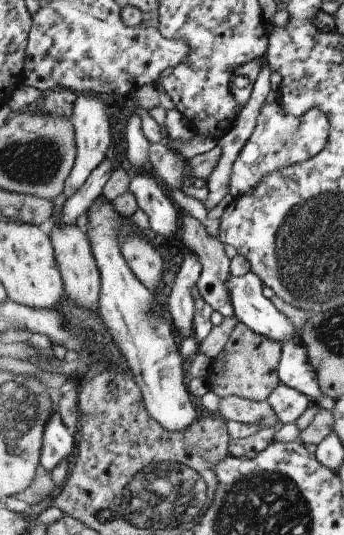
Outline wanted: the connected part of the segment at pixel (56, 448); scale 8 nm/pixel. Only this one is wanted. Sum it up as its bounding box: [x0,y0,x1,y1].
[42,411,78,474]

